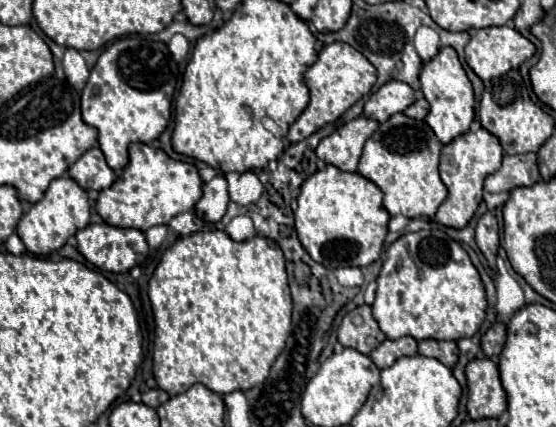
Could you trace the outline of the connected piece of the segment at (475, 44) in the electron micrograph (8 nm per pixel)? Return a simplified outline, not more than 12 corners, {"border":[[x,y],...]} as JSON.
{"border":[[511,27],[479,29],[465,61],[481,81],[517,69],[535,45]]}

